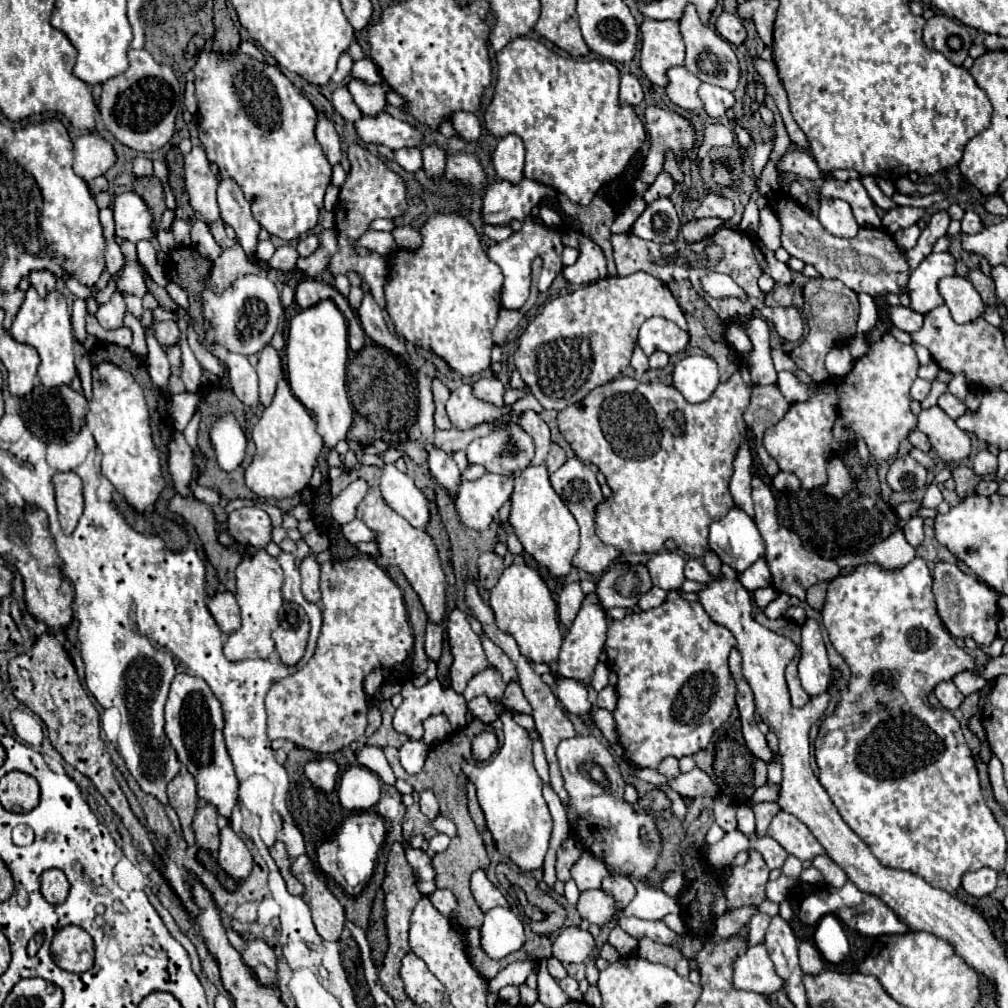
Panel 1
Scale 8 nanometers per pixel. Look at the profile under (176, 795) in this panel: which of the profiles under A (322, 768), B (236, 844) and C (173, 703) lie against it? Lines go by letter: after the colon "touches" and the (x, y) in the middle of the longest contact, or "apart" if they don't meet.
A: apart
B: apart
C: touches (195, 783)

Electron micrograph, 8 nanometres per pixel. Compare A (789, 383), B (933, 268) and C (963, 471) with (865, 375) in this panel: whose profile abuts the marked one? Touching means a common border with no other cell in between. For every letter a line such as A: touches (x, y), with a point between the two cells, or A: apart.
A: touches (809, 400)
B: apart
C: apart

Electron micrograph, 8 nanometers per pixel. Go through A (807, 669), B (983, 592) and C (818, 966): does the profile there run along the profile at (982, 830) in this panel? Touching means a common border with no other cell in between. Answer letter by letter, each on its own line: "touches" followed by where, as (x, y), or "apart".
A: touches (822, 627)
B: touches (936, 607)
C: apart

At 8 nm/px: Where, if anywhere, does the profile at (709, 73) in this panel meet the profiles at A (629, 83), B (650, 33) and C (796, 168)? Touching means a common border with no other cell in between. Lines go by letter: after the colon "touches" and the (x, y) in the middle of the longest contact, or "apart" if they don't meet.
A: apart
B: touches (683, 41)
C: apart

